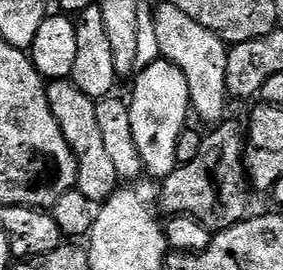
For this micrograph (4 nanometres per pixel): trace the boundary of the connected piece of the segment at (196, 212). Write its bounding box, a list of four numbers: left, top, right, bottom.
[160,118,250,233]

